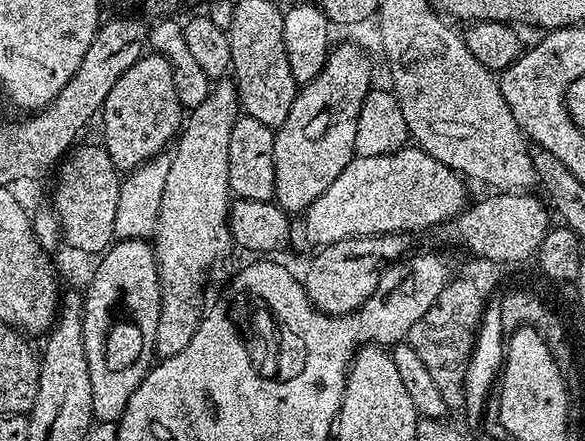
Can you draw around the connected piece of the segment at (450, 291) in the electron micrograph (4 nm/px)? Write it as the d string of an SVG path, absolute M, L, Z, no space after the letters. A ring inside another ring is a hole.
M493 260L471 261L468 272L461 276L453 275L447 286L438 294L436 301L414 326L410 326L406 342L422 358L426 370L430 370L430 378L434 378L434 386L438 386L442 394L442 402L446 402L449 410L460 410L464 407L464 383L466 370L472 357L472 347L476 345L476 331L480 328L480 320L484 317L484 307L490 302L488 291L495 282L498 266Z

